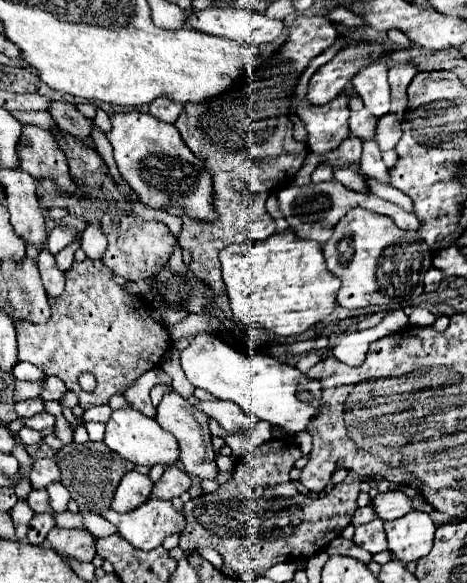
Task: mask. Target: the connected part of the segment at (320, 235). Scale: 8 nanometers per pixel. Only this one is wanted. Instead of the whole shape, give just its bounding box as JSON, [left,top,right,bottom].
[278,181,421,245]

